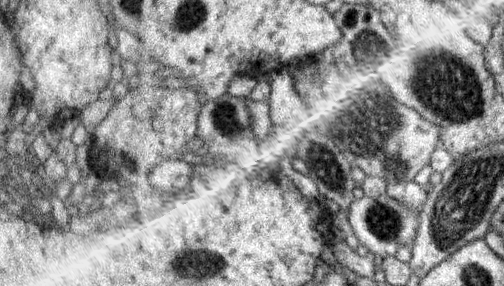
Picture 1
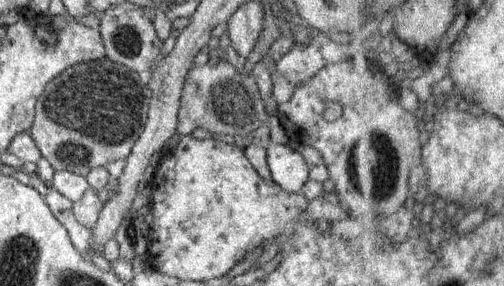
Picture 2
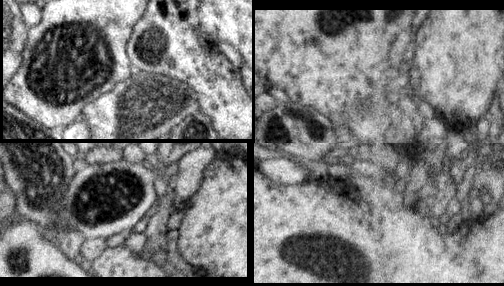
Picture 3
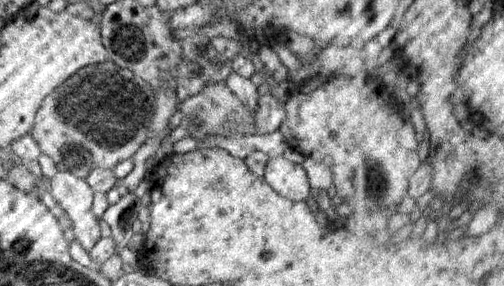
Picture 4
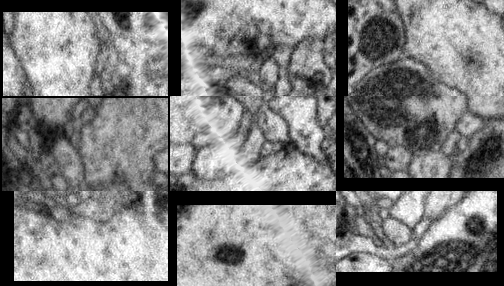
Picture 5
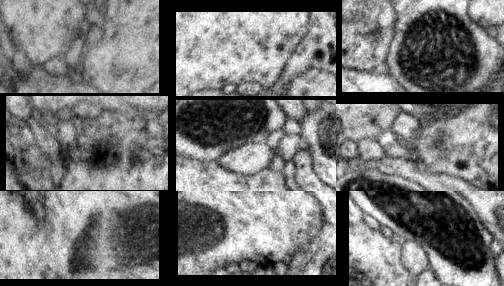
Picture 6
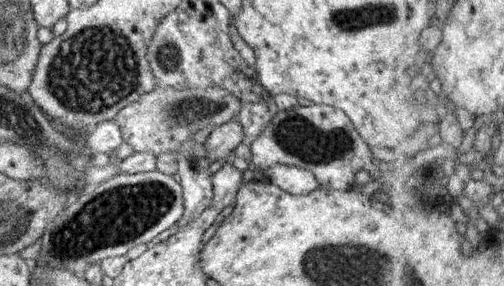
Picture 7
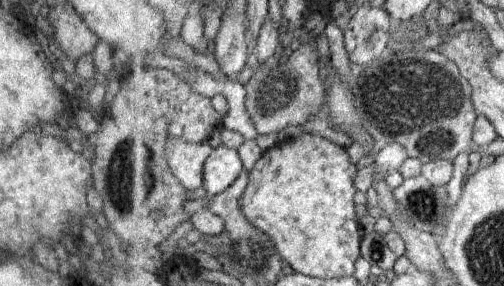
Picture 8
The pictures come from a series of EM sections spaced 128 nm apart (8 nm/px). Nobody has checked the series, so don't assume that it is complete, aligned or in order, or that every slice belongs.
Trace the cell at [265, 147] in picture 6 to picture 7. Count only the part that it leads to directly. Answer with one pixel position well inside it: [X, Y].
[297, 181]

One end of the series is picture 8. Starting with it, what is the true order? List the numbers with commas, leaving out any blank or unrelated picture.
8, 2, 4, 5, 1, 3, 7, 6

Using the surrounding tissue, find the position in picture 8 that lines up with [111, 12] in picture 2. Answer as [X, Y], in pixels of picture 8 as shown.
[381, 6]

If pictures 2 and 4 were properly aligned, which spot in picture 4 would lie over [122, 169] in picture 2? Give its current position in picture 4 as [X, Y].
[117, 172]

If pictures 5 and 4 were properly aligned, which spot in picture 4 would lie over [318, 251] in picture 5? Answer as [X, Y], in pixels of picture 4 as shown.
[189, 240]

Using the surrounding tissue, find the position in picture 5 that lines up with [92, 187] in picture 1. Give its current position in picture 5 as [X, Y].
[87, 177]

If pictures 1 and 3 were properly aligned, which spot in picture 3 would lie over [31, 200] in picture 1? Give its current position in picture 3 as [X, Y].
[486, 202]

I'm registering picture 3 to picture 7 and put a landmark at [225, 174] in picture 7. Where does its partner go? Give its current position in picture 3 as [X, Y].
[195, 158]

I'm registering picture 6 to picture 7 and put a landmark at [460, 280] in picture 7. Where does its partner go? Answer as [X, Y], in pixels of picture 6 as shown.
[41, 230]

